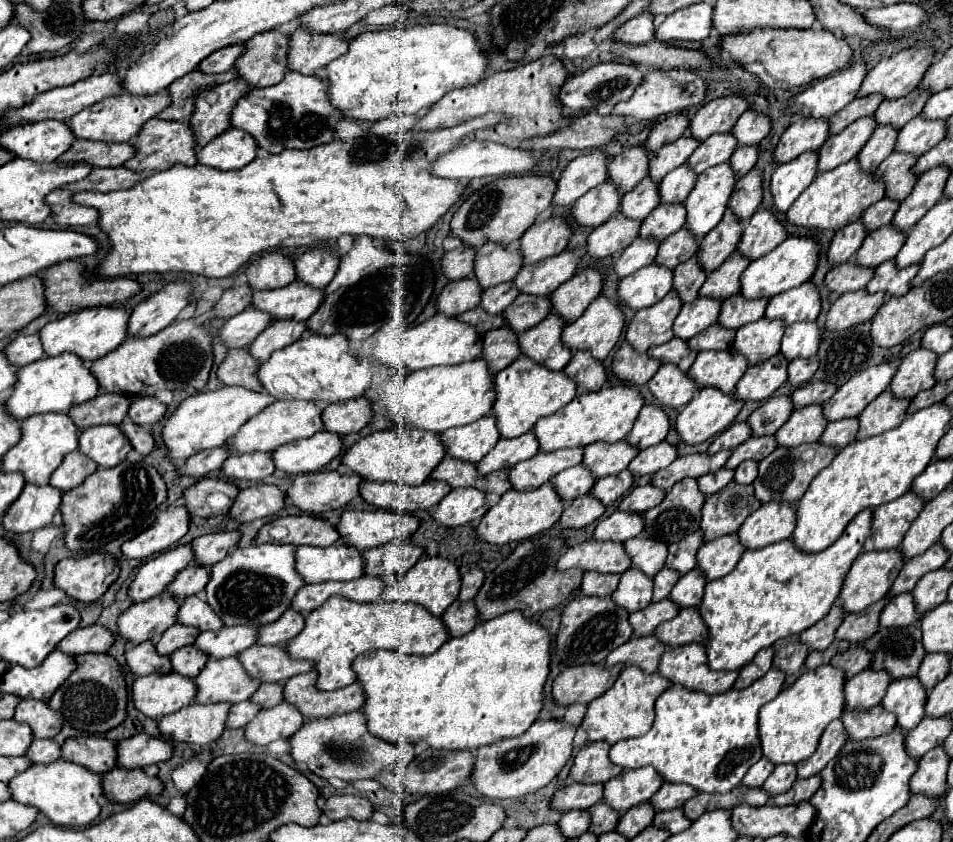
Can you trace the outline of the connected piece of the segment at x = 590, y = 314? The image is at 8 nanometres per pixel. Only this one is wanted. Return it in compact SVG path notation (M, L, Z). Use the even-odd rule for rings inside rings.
M601 294L581 318L565 326L563 342L571 350L589 350L597 360L605 360L619 342L623 326L625 314L619 302Z

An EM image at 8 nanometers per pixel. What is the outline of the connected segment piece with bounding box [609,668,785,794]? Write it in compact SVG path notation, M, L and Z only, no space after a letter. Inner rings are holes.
M771 668L761 680L743 690L703 694L671 684L655 702L655 722L641 738L627 738L611 746L609 758L623 770L653 766L665 782L683 782L699 792L729 792L741 784L747 770L763 758L759 740L759 708L783 688L785 672Z

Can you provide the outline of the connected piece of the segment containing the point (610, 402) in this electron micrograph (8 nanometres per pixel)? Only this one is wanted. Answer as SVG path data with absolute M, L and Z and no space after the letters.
M619 384L613 388L603 388L597 392L583 392L575 400L571 400L561 412L555 412L553 416L541 418L535 424L535 436L541 444L541 450L553 452L559 448L573 448L573 446L587 446L591 442L617 442L627 438L631 432L645 400L643 394L629 384Z

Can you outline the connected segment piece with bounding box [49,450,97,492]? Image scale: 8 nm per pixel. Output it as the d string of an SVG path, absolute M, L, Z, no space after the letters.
M79 450L71 452L69 458L63 460L63 464L53 472L49 484L53 484L55 488L61 488L63 492L77 488L89 474L93 474L97 470L97 464L93 460L89 460L85 454L81 454Z

